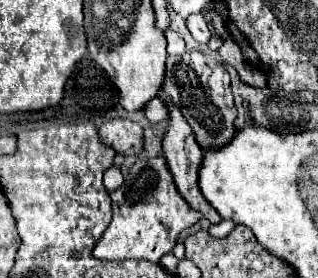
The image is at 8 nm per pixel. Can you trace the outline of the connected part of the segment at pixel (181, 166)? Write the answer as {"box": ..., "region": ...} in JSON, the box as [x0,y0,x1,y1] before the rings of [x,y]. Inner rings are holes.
{"box":[164,103,220,223],"region":[[[168,103],[168,109],[170,109],[170,127],[168,127],[168,133],[164,137],[164,157],[168,161],[168,169],[170,169],[172,177],[174,177],[176,189],[188,201],[188,205],[194,207],[196,211],[200,211],[210,223],[220,223],[220,215],[214,211],[214,207],[210,207],[210,203],[206,203],[206,199],[202,197],[202,193],[198,189],[198,169],[200,169],[200,163],[202,163],[202,155],[204,155],[202,147],[194,139],[194,133],[188,127],[182,113],[178,111],[178,107]]]}

